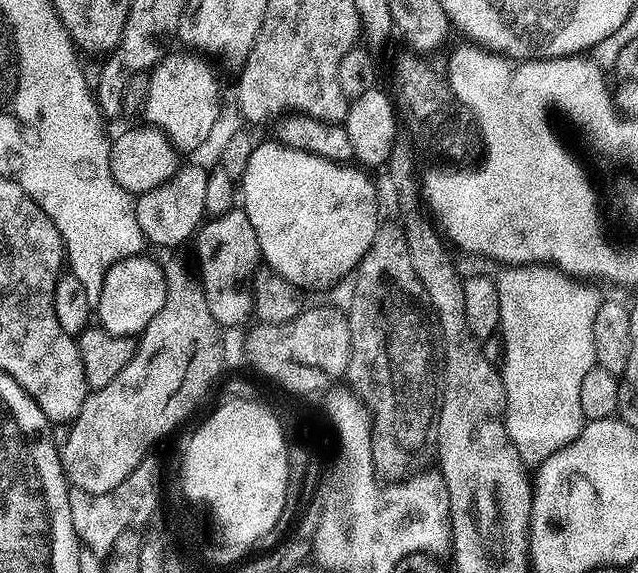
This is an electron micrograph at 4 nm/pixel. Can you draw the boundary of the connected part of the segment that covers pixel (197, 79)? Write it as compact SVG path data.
M191 51L175 52L168 52L150 70L149 95L145 95L141 117L146 124L161 130L180 154L186 155L210 139L219 121L219 81L202 56Z

